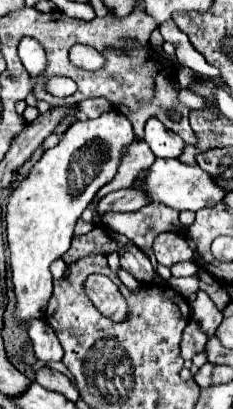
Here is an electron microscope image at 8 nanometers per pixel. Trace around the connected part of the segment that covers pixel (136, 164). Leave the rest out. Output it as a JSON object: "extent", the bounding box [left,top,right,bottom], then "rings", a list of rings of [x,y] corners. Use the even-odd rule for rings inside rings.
{"extent":[90,140,156,225],"rings":[[[136,140],[134,144],[130,144],[120,160],[120,168],[118,168],[118,174],[114,176],[112,182],[108,182],[103,186],[92,200],[90,206],[93,211],[93,224],[100,225],[101,221],[97,217],[96,204],[105,195],[118,190],[118,188],[124,188],[124,186],[132,186],[134,184],[134,178],[140,170],[144,168],[150,168],[154,164],[156,156],[152,154],[150,146],[144,142],[144,140]]]}

